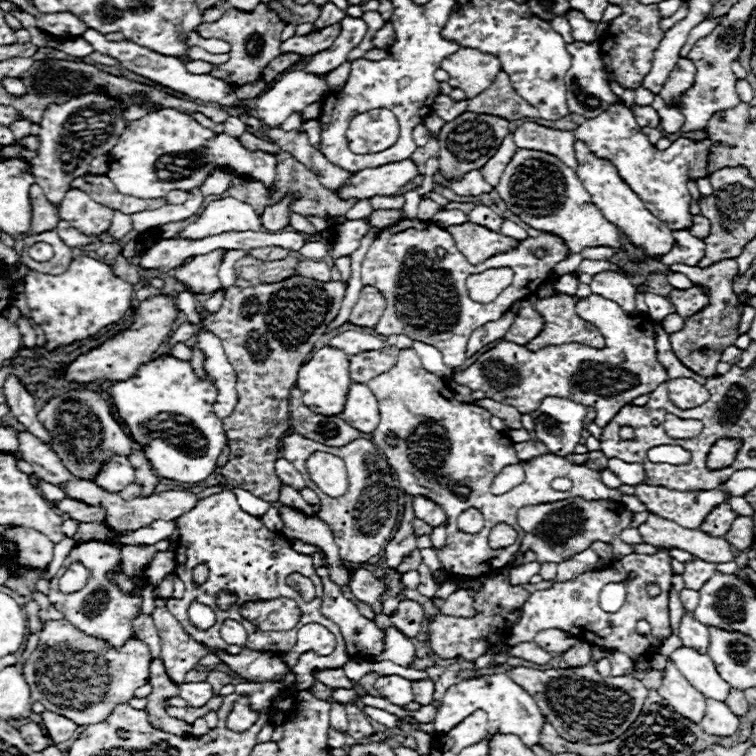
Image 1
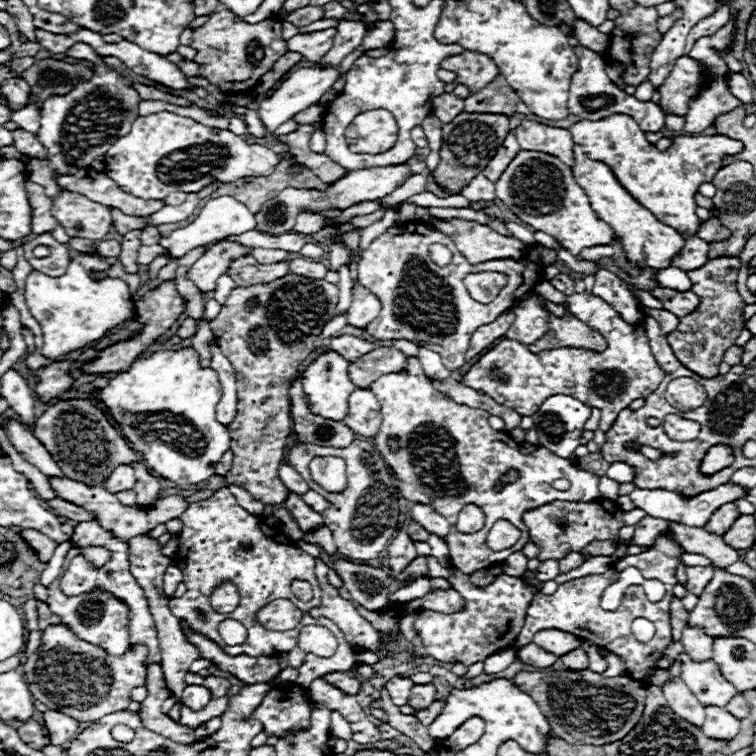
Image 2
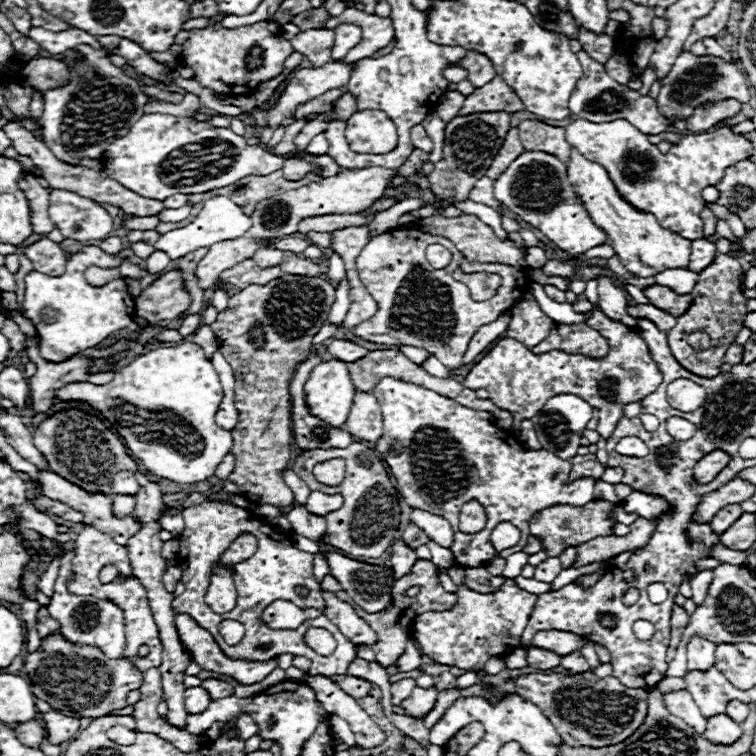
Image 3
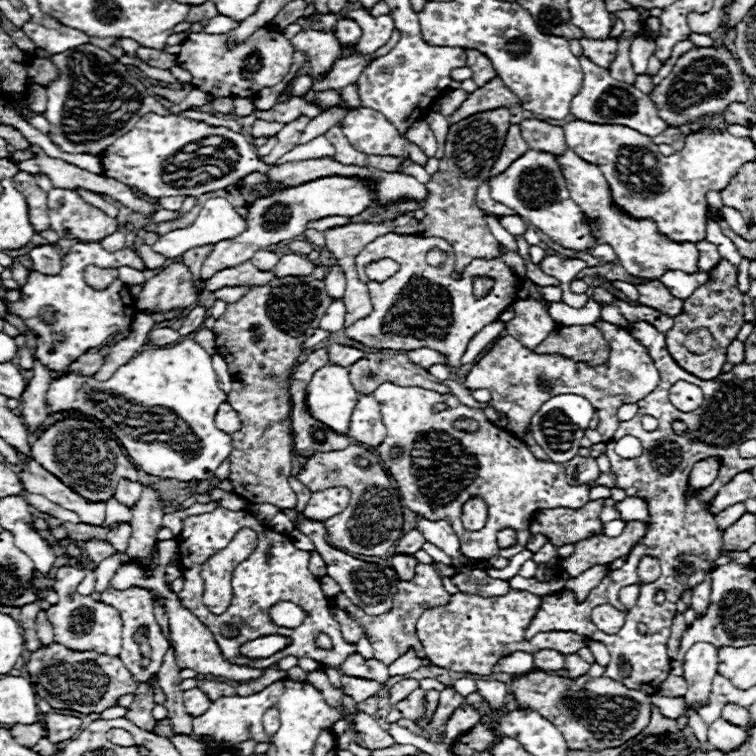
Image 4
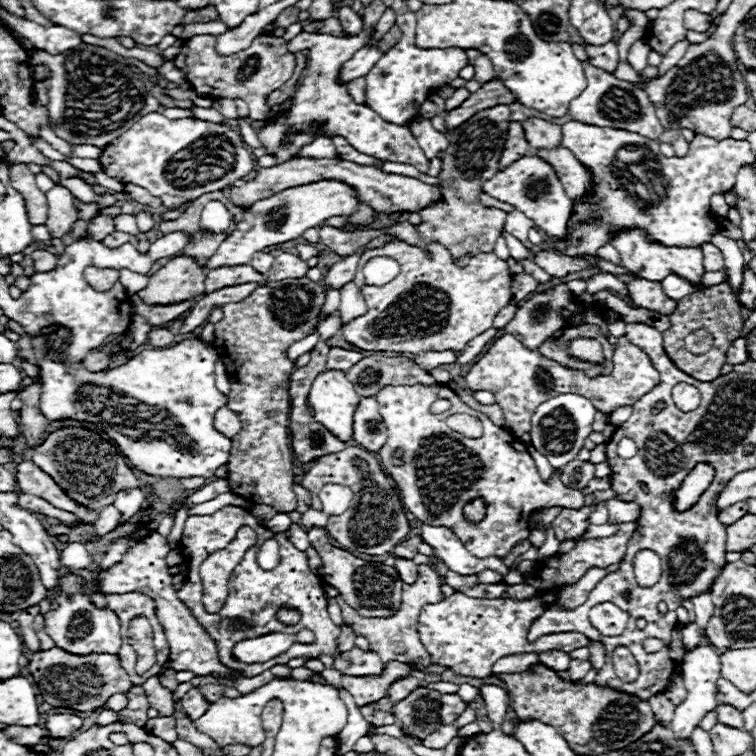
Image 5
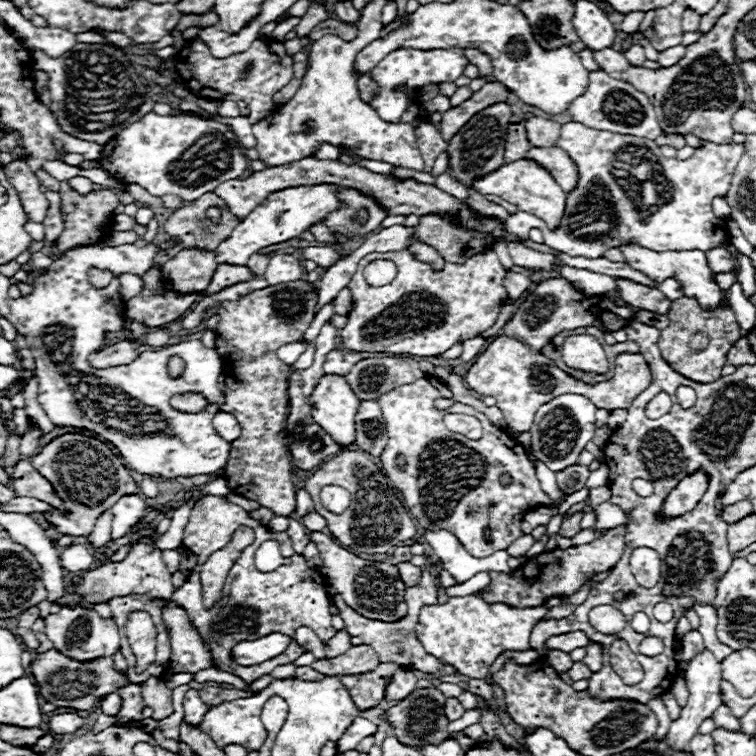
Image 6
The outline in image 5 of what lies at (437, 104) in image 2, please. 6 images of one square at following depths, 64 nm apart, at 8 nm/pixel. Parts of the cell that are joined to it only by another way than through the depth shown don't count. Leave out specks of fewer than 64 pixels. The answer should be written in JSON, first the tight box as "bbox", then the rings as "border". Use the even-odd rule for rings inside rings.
{"bbox":[446,88,470,110],"border":[[[456,88],[456,92],[454,92],[450,98],[446,98],[446,110],[458,108],[468,96],[470,96],[470,92],[468,92],[466,88]]]}

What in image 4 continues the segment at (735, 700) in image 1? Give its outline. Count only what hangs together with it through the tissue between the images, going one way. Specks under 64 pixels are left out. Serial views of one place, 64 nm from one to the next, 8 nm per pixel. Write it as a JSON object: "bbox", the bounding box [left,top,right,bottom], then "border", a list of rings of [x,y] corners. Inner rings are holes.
{"bbox":[722,704,748,726],"border":[[[726,704],[722,708],[722,718],[728,720],[730,724],[746,726],[748,724],[748,710],[742,708],[742,706],[736,706],[736,704]]]}

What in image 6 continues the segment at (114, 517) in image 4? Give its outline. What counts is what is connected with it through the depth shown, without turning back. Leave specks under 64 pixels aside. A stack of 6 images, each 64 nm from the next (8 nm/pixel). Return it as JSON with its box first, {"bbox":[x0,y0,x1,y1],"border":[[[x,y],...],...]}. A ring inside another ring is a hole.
{"bbox":[88,510,112,550],"border":[[[108,510],[100,516],[100,520],[94,526],[94,532],[88,538],[88,544],[92,546],[92,550],[102,548],[110,540],[110,528],[112,528],[112,512]]]}

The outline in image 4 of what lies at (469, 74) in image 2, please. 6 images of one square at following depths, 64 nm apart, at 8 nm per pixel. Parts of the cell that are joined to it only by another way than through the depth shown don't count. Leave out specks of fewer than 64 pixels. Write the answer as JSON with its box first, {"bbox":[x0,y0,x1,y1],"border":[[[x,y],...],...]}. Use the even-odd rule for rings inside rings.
{"bbox":[466,50,496,86],"border":[[[466,50],[466,56],[468,56],[466,66],[472,70],[472,80],[474,80],[478,86],[486,84],[488,80],[492,80],[492,78],[496,76],[496,72],[494,72],[494,68],[492,68],[492,62],[490,62],[484,54],[474,52],[474,50]]]}

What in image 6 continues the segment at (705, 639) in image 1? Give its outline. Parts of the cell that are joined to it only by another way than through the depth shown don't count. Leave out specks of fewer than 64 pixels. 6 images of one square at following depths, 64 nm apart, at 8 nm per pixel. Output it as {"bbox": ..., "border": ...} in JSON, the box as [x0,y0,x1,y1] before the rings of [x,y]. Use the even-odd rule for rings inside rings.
{"bbox":[666,650,722,750],"border":[[[704,650],[700,656],[696,656],[688,664],[688,668],[684,672],[684,680],[686,680],[686,686],[690,690],[690,698],[688,698],[688,704],[682,708],[680,718],[670,724],[670,730],[668,730],[668,736],[666,736],[668,738],[668,744],[674,750],[684,750],[686,744],[690,742],[690,738],[698,732],[698,726],[702,724],[702,720],[710,718],[714,714],[714,710],[718,706],[722,706],[722,696],[720,696],[722,670],[720,670],[720,662],[708,650]]]}

